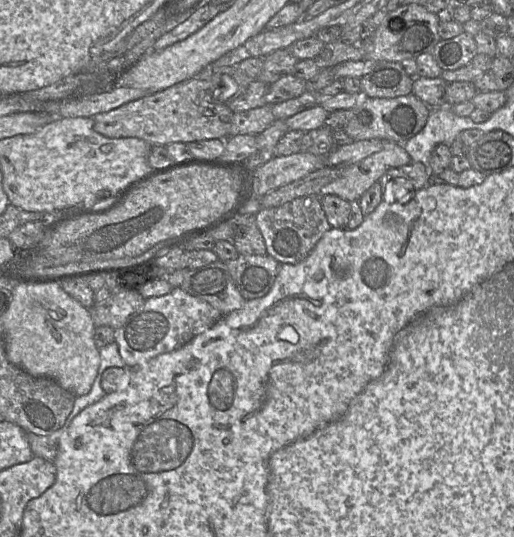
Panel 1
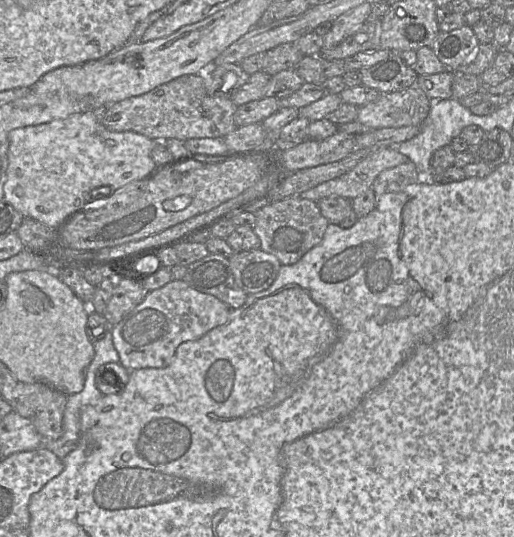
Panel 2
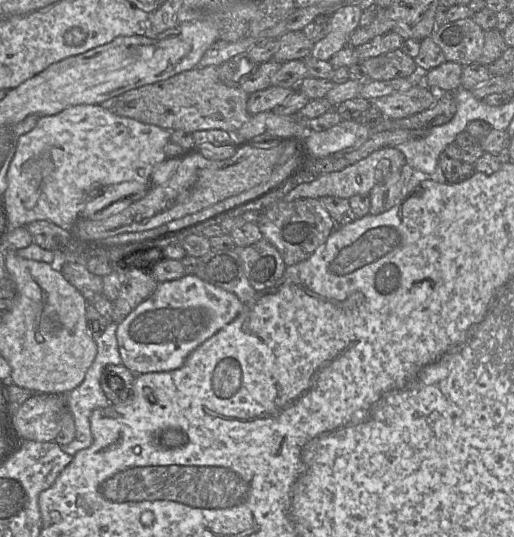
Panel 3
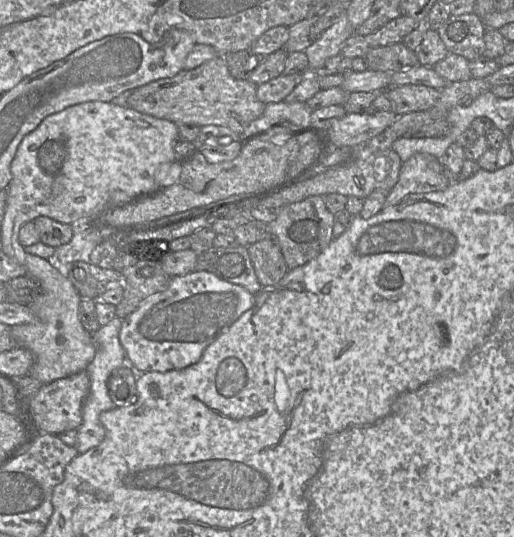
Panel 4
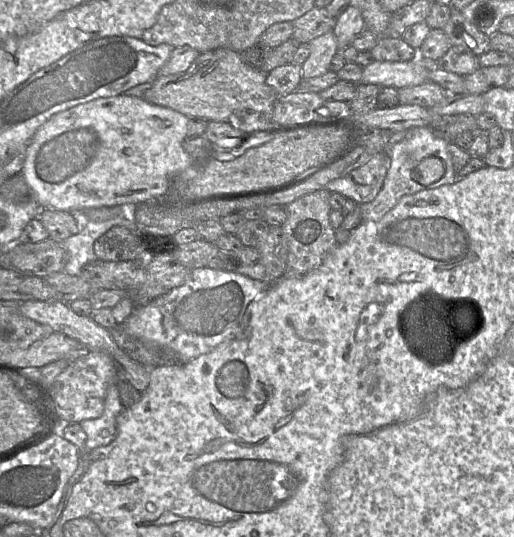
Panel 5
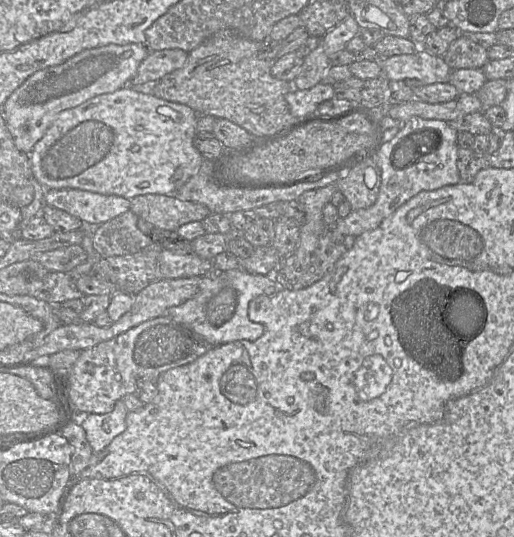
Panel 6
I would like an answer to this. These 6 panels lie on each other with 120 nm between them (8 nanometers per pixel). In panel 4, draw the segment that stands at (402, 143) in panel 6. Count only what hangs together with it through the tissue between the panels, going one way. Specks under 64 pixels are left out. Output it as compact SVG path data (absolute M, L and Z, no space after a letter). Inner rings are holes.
M416 153L402 163L399 178L388 192L385 206L394 206L410 194L444 189L450 184L438 158L429 153Z

